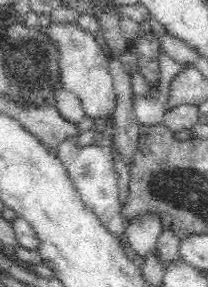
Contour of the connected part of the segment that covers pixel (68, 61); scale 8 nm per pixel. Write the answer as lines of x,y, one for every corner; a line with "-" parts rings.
75,22
50,24
49,37
55,41
57,48
57,79
61,87
74,93
81,102
86,117
105,118
107,109
115,107
115,92
110,74
110,59
107,59
95,36
80,28

